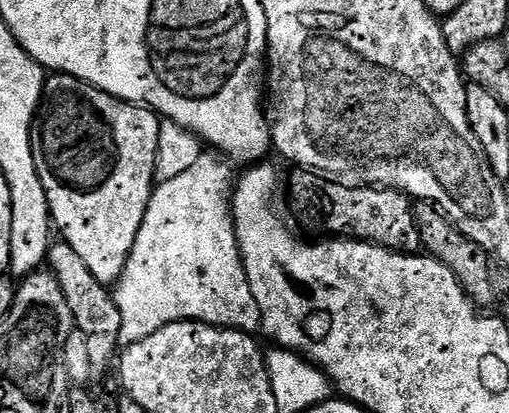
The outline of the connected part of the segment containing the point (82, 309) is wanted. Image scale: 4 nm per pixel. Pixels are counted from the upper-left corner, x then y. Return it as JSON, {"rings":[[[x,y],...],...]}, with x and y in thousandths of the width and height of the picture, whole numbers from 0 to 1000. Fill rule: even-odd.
{"rings":[[[98,588],[92,649],[110,668],[132,722],[132,736],[139,741],[147,794],[171,809],[181,918],[198,920],[206,910],[206,898],[220,886],[222,869],[234,862],[238,763],[224,709],[208,690],[196,688],[187,663],[171,654],[163,625],[155,625],[155,615],[147,615],[147,605],[139,605],[139,596],[132,588]]]}

